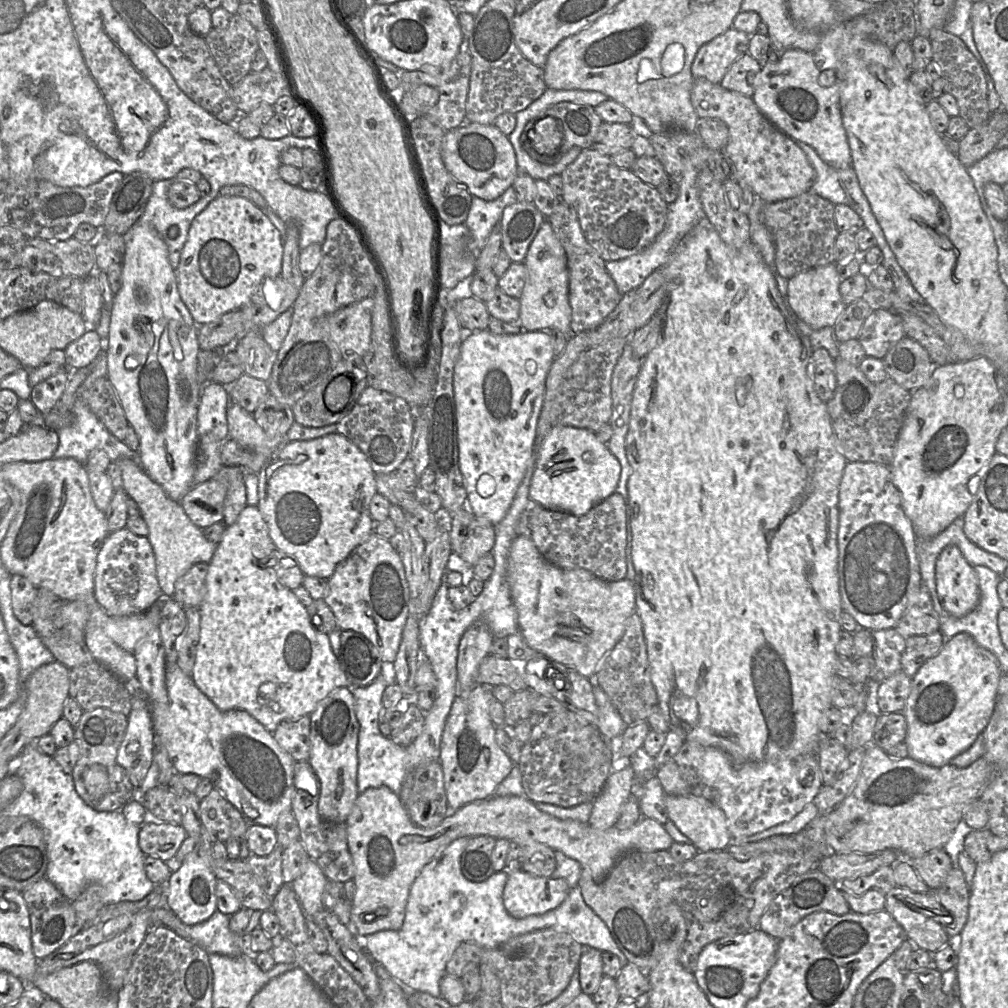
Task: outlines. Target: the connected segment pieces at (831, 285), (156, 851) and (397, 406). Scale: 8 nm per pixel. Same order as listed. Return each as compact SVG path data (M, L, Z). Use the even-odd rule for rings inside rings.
M834 263L798 273L788 281L787 295L790 308L799 319L814 330L833 327L846 307L839 291L841 281Z
M148 818L139 828L138 845L145 856L151 856L160 859L163 862L171 862L174 867L174 856L177 853L187 834L181 825L171 825L168 823L160 823Z
M366 387L351 412L336 423L337 433L344 435L366 456L373 472L394 472L409 457L414 431L413 409L402 398Z

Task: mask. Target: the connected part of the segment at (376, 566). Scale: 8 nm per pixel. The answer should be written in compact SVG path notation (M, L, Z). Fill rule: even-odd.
M374 531L327 580L325 603L332 610L337 630L352 630L364 635L377 650L383 664L393 665L409 613L409 587L400 555L390 542Z

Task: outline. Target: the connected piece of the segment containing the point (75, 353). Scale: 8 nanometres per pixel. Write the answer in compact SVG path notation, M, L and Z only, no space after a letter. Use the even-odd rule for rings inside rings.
M93 328L71 342L65 349L66 365L70 369L80 369L90 365L102 350L102 339Z

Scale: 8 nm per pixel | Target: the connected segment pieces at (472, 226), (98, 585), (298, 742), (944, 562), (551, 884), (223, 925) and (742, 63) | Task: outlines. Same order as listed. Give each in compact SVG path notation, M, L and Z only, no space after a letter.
M512 186L493 201L485 201L472 196L465 225L470 232L469 250L473 252L476 259L485 247L493 228L500 223L505 207L517 201L516 192Z
M126 527L106 537L96 559L94 596L108 616L115 617L143 613L158 605L163 595L156 576L154 552L147 537L138 536Z
M310 715L283 720L272 734L280 747L296 762L308 762L310 758Z
M948 545L936 561L936 590L941 604L954 617L964 617L980 601L978 576L960 549Z
M504 870L508 879L503 903L510 916L522 919L557 908L567 898L570 887L565 879L538 877L522 870Z
M218 910L206 921L196 925L185 925L180 929L171 929L180 937L196 944L208 954L218 953L237 957L242 952L242 934L229 928L230 916Z
M749 53L740 56L729 68L721 83L723 88L752 97L754 81L761 65Z

